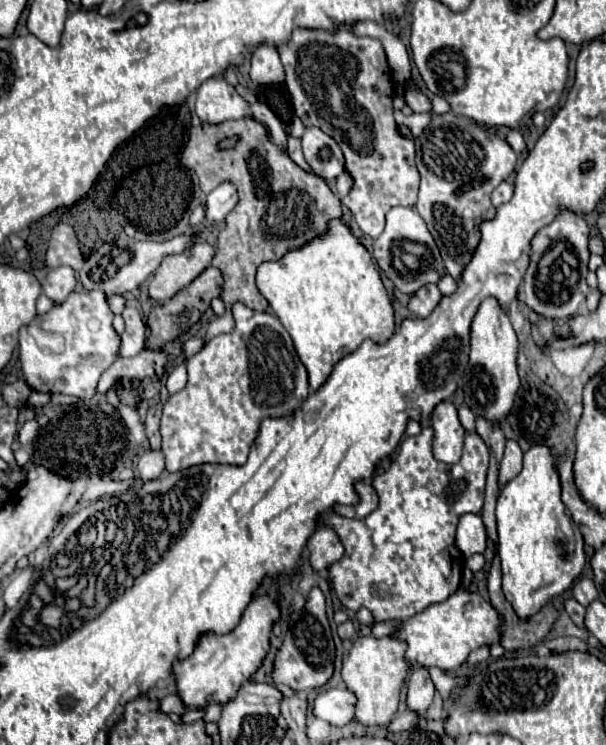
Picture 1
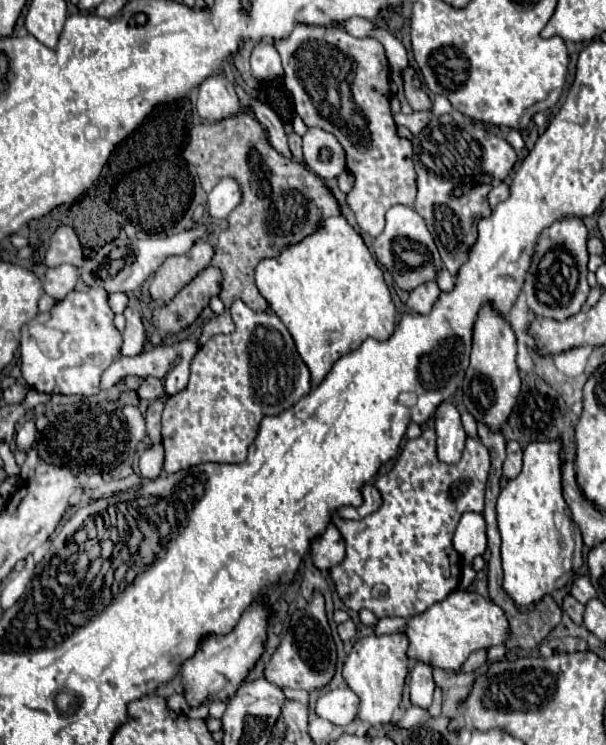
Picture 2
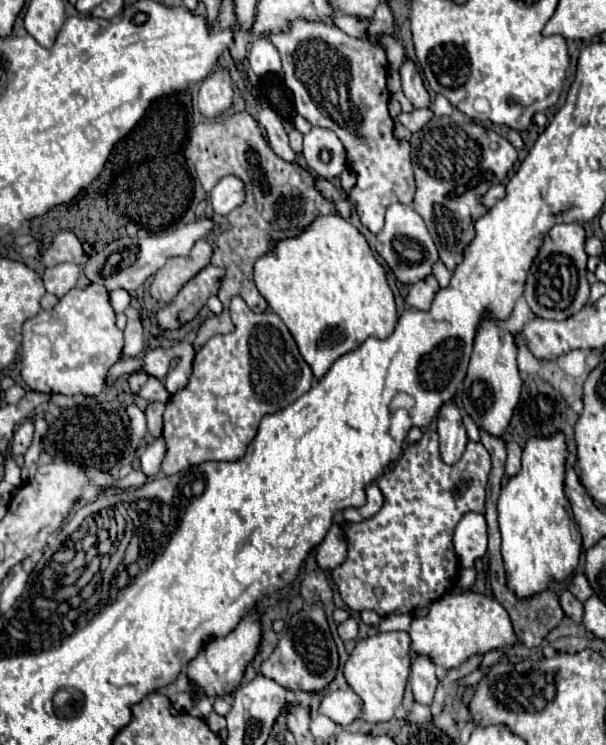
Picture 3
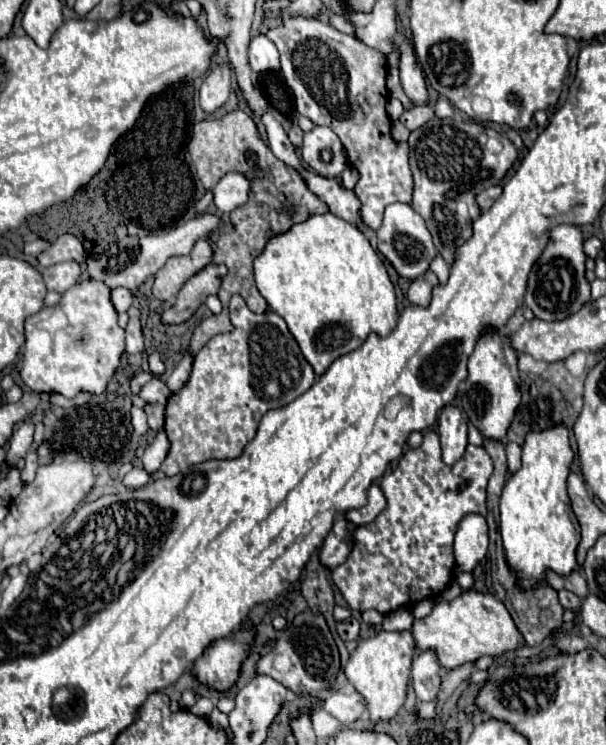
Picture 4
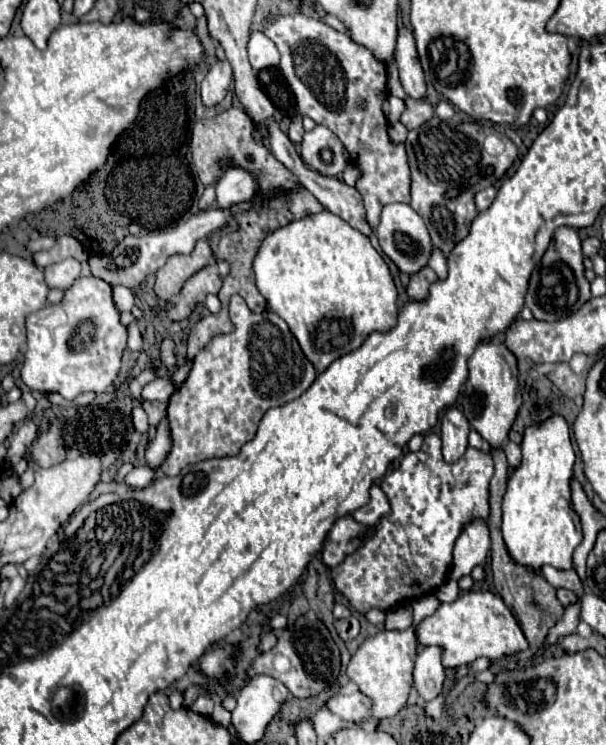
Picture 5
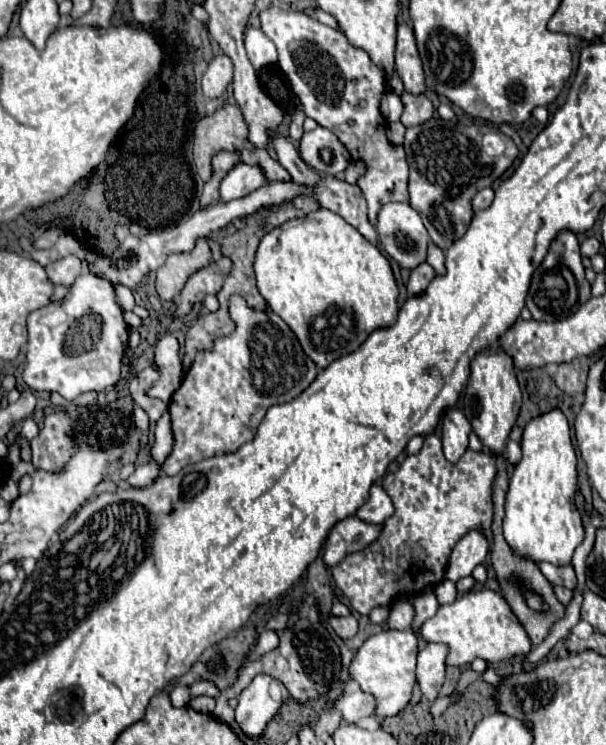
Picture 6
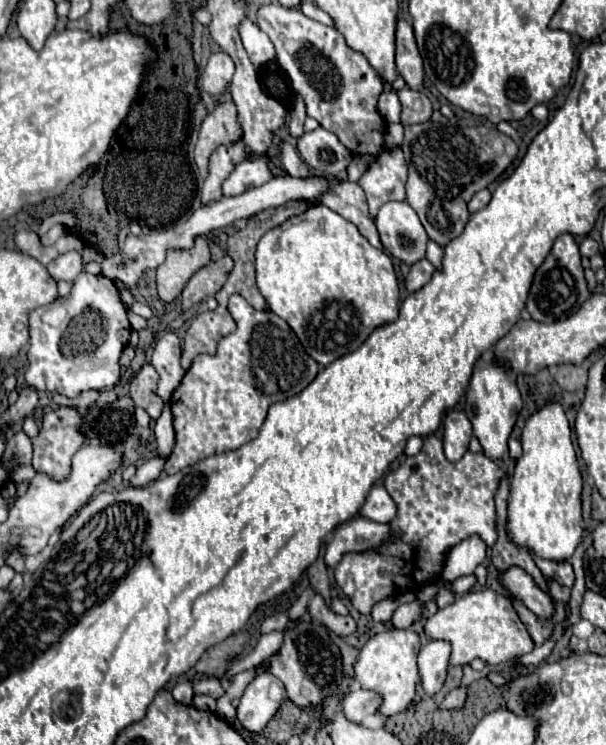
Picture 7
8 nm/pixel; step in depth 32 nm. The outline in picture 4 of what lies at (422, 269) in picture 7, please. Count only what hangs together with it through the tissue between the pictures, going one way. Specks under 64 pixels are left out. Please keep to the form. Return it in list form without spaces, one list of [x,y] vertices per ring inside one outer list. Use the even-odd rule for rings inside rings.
[[[428,270],[428,272],[424,272],[422,276],[414,278],[414,280],[410,282],[410,288],[408,288],[408,294],[406,294],[408,300],[410,300],[412,304],[426,306],[426,304],[430,302],[430,292],[432,292],[434,284],[438,284],[438,278],[436,278],[436,274],[434,274],[432,270]]]

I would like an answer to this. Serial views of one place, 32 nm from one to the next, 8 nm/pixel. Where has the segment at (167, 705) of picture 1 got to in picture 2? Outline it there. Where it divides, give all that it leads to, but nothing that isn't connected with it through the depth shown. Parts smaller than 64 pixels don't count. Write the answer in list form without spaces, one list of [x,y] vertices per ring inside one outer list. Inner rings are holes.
[[[178,694],[178,696],[168,698],[168,708],[174,710],[176,714],[186,714],[190,710],[190,704],[186,702],[186,696],[184,694]]]

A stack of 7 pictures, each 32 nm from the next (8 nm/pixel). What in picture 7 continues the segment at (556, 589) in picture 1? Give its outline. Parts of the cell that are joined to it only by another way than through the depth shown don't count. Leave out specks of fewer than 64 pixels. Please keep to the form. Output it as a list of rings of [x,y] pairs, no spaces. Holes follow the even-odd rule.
[[[548,402],[522,428],[522,456],[510,482],[508,538],[540,558],[568,560],[582,542],[582,474],[572,446],[572,432],[562,404]]]

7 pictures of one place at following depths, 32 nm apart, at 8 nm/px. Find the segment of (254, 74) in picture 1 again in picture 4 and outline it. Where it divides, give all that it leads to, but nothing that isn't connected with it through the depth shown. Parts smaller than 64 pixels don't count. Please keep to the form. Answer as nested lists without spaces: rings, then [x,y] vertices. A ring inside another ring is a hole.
[[[256,34],[250,40],[248,46],[248,58],[250,66],[254,72],[264,72],[264,70],[278,70],[280,60],[278,60],[278,50],[272,40],[268,40],[264,34]]]

